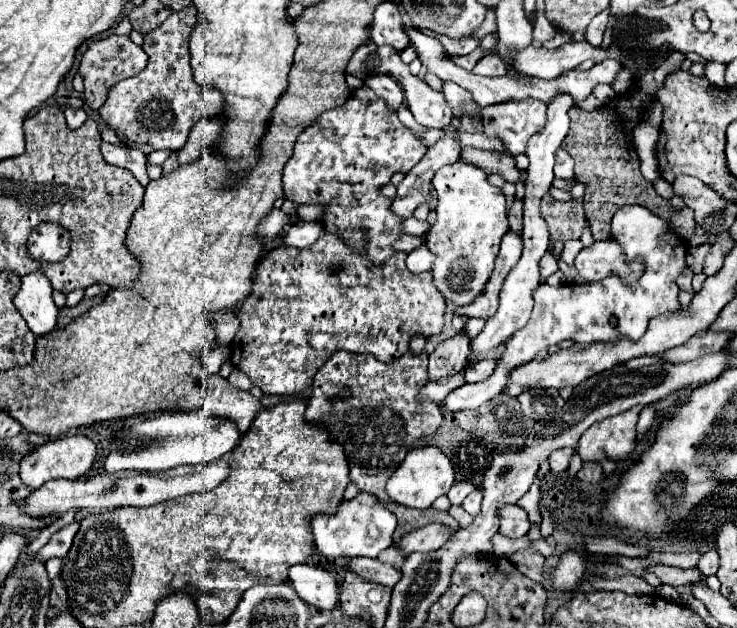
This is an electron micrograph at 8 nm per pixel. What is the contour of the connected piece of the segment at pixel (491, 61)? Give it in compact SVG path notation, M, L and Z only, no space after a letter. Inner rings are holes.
M489 54L485 58L481 58L477 62L477 66L473 68L473 74L479 74L479 76L505 76L507 74L507 66L503 64L503 60L497 56L497 54Z

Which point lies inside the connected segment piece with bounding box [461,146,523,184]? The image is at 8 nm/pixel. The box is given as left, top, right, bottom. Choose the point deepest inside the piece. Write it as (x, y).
(503, 164)

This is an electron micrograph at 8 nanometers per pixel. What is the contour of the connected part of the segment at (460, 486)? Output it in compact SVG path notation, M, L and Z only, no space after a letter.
M455 482L453 488L447 492L447 498L451 500L451 504L461 504L465 500L465 496L469 496L473 490L475 488L469 482Z

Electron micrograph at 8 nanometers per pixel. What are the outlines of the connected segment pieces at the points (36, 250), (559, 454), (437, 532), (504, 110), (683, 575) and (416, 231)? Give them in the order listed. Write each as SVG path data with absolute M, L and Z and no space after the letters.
M43 222L27 238L27 254L41 264L61 262L69 254L69 232L63 226Z
M561 448L549 456L549 464L553 472L565 472L569 468L569 460L573 456L575 448Z
M427 524L423 528L417 528L409 534L405 534L397 548L403 552L403 556L409 556L413 552L433 552L437 548L441 548L441 544L445 544L445 540L449 540L451 532L441 526L441 524Z
M521 100L483 108L485 134L501 138L513 156L525 152L527 140L537 134L545 122L547 104L541 100Z
M655 566L655 568L649 568L651 572L655 572L655 576L661 580L661 584L669 584L669 586L689 586L697 580L701 580L701 574L697 568L693 570L683 570L683 568L671 568L671 566Z
M414 217L407 218L403 222L403 231L413 236L424 236L429 231L429 224L426 220L420 221Z

